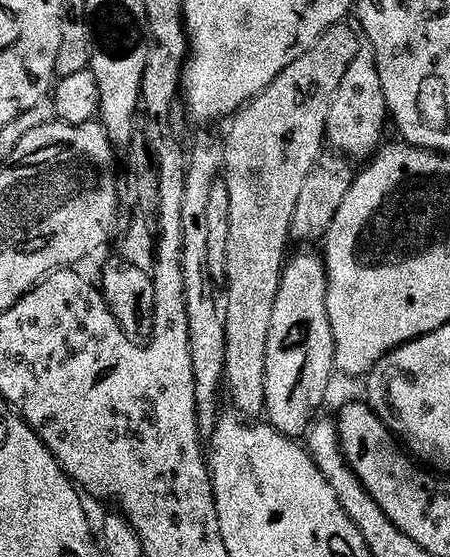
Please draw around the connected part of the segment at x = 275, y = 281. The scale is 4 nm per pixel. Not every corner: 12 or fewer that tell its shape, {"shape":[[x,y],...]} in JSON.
{"shape":[[328,28],[224,134],[224,386],[266,408],[292,212],[360,49]]}

